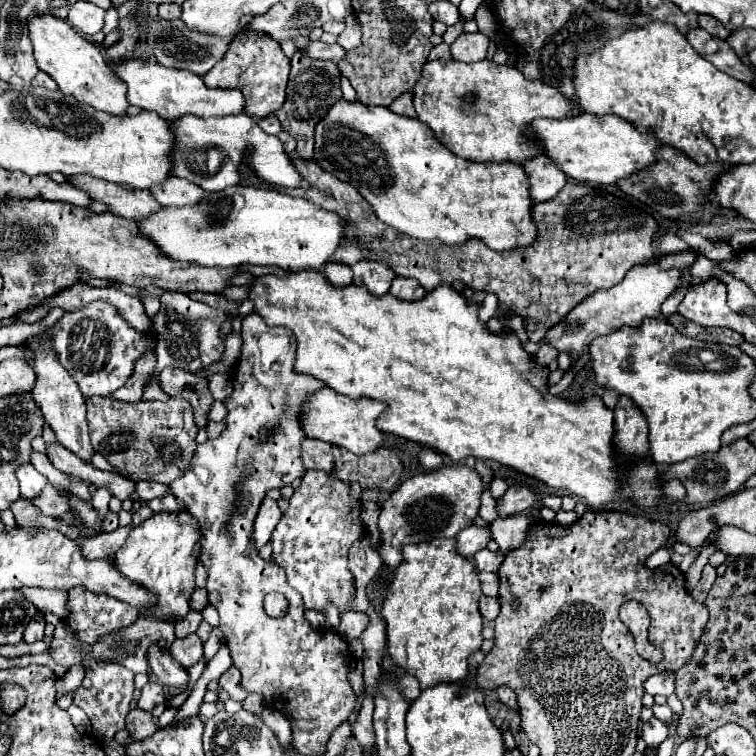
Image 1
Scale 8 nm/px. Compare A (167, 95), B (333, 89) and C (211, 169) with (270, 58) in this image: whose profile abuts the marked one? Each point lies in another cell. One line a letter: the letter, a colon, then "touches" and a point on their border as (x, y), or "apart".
A: touches (226, 88)
B: touches (286, 87)
C: touches (250, 116)

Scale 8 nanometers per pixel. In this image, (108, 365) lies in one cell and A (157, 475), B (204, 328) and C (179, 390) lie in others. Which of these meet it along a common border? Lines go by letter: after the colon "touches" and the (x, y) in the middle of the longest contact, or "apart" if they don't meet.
A: touches (98, 395)
B: touches (155, 341)
C: apart

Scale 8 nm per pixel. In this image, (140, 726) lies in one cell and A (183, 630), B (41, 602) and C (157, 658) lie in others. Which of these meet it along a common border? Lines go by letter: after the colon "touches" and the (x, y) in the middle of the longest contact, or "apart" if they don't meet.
A: apart
B: apart
C: apart

